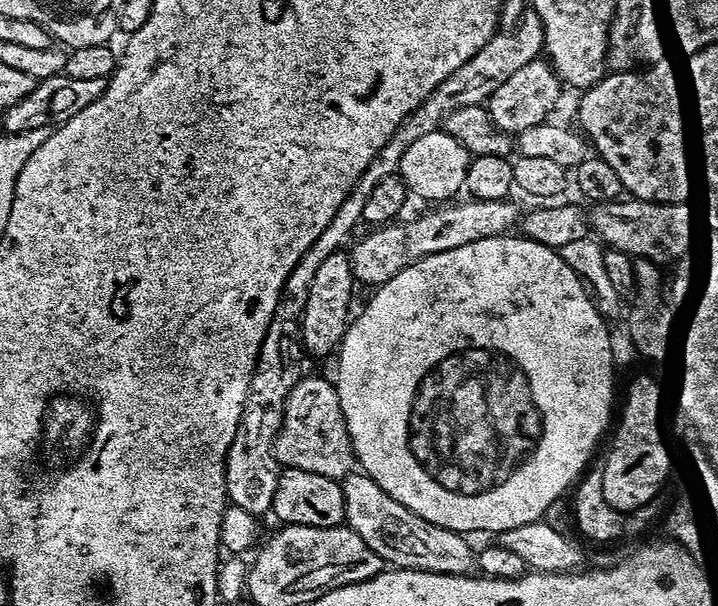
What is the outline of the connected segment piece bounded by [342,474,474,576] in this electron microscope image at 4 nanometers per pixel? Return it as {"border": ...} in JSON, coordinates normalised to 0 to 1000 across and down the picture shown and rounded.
{"border":[[[486,782],[476,794],[479,812],[479,865],[546,937],[570,937],[584,944],[609,944],[627,950],[650,950],[660,937],[660,904],[650,898],[648,886],[638,878],[628,878],[616,868],[604,868],[582,855],[565,835],[549,828],[538,809],[532,809],[517,789],[506,782]]]}

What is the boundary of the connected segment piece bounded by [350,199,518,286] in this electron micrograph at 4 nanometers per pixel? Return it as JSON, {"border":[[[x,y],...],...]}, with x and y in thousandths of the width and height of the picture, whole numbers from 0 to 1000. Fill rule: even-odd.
{"border":[[[648,328],[645,335],[610,340],[604,350],[593,350],[575,363],[558,361],[517,381],[521,384],[508,396],[499,398],[496,411],[487,416],[487,447],[492,457],[500,467],[503,462],[507,469],[528,472],[543,465],[543,459],[549,459],[554,446],[565,446],[565,439],[599,419],[616,419],[616,413],[638,413],[638,406],[649,406],[649,399],[701,389],[720,375],[721,350],[719,356],[719,343],[712,328],[688,333]]]}

